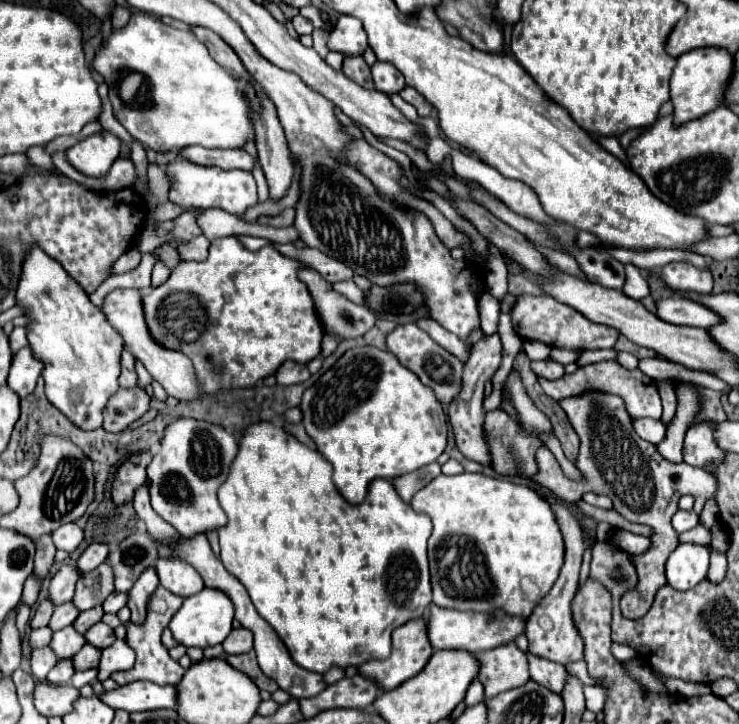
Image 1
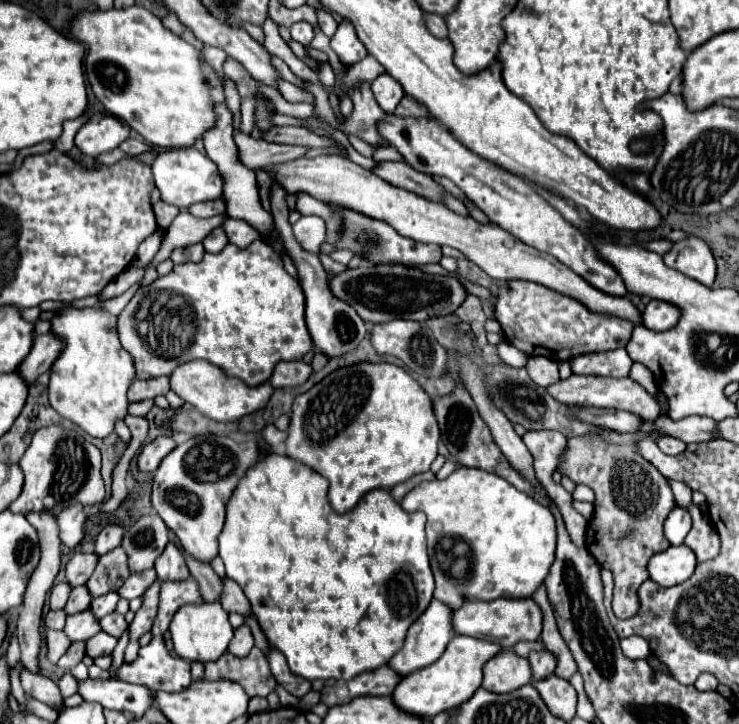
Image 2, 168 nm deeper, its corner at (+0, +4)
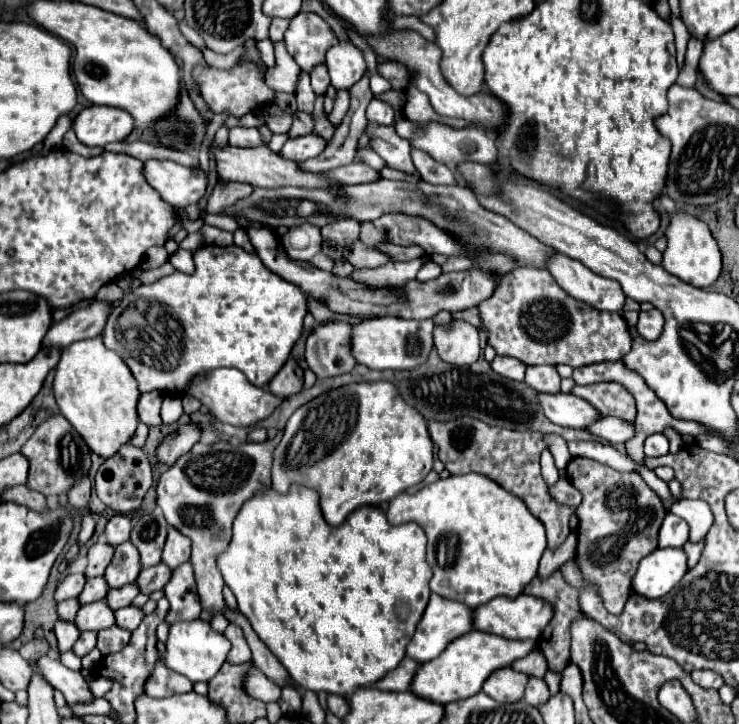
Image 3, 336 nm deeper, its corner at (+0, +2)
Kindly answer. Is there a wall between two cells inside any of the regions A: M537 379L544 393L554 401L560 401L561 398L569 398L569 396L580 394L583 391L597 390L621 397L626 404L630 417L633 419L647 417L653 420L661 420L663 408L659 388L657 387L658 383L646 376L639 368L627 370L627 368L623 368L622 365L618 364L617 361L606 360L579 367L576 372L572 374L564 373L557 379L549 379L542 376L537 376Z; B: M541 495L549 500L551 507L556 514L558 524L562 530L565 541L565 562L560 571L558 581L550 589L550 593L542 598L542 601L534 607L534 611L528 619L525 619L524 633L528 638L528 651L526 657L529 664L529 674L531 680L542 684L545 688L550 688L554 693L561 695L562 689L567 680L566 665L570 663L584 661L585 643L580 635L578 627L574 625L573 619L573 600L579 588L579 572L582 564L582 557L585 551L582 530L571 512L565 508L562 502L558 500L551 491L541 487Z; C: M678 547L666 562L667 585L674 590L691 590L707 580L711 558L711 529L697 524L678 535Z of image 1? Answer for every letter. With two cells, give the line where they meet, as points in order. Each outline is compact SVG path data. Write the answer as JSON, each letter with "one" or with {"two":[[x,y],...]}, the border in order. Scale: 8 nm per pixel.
{"A":"one","B":{"two":[[528,651],[539,654],[547,659],[558,661],[564,667]]},"C":{"two":[[679,543],[696,542],[708,546]]}}

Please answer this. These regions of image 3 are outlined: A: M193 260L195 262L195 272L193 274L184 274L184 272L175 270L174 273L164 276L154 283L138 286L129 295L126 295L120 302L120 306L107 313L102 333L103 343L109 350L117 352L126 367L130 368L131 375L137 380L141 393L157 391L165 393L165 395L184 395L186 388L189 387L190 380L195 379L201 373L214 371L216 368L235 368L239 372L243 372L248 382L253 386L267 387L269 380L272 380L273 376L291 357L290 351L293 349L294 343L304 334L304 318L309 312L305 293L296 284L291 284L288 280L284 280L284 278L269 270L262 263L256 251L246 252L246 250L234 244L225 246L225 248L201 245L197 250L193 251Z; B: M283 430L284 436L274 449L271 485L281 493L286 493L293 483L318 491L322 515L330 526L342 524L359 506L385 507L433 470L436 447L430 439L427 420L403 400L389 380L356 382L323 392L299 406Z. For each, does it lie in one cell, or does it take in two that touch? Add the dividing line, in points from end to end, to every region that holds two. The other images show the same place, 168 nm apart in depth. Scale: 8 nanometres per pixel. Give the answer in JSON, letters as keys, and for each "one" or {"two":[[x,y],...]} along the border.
{"A":"one","B":"one"}

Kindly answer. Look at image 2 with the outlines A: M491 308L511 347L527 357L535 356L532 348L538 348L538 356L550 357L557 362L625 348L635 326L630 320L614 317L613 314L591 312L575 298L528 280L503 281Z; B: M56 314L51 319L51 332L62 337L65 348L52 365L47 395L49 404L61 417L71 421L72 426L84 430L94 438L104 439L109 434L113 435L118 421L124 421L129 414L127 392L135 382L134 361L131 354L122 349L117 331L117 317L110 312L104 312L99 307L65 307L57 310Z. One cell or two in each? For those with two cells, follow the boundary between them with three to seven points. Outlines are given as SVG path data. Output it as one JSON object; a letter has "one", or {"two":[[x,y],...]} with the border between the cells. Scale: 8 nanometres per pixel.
{"A":"one","B":"one"}

